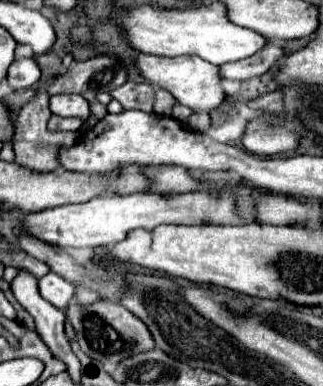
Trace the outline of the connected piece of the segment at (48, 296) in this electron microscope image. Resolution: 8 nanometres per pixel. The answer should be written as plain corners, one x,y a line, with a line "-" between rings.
48,272
46,276
42,276
38,286
40,286
42,298
60,310
64,310
70,304
70,298
74,296
74,286
54,272

